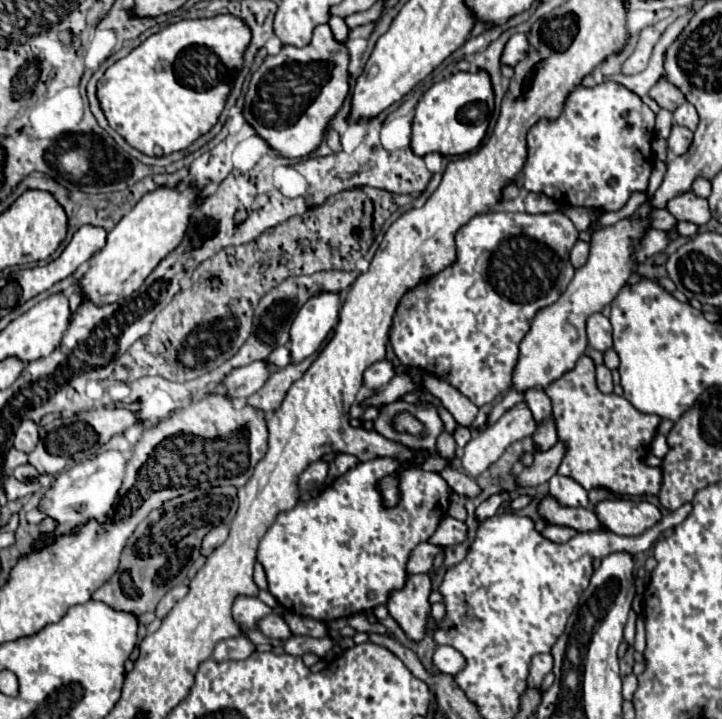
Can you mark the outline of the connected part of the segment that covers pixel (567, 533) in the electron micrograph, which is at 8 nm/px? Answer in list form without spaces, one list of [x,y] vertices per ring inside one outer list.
[[[547,525],[545,531],[543,531],[543,535],[545,535],[547,539],[553,539],[555,543],[565,543],[565,541],[569,541],[571,537],[575,537],[577,531],[571,529],[571,527],[563,527],[563,525]]]

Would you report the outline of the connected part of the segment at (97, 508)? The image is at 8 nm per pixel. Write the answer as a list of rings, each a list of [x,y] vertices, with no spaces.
[[[105,451],[89,461],[77,463],[75,467],[59,473],[55,483],[45,491],[39,501],[39,509],[45,513],[45,517],[51,517],[55,521],[55,535],[75,533],[77,527],[89,521],[97,521],[99,525],[103,525],[121,489],[123,475],[125,459],[119,451]]]

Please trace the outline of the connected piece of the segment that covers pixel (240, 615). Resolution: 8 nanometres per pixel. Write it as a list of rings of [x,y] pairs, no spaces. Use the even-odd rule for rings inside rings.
[[[239,595],[233,601],[233,619],[237,621],[237,625],[241,625],[243,631],[247,629],[255,629],[257,619],[265,617],[271,613],[271,607],[267,607],[263,601],[259,601],[257,597],[247,597],[247,595]]]

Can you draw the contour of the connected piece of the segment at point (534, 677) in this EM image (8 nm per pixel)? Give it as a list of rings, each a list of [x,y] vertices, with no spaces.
[[[543,653],[543,655],[535,655],[533,663],[531,663],[531,671],[529,671],[529,687],[539,689],[543,683],[543,677],[553,669],[553,657],[551,653]]]

